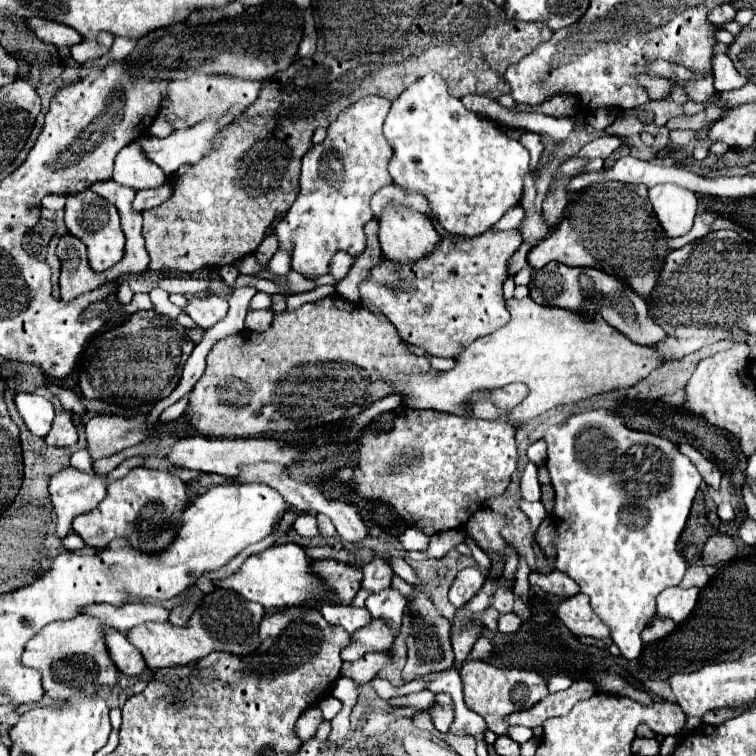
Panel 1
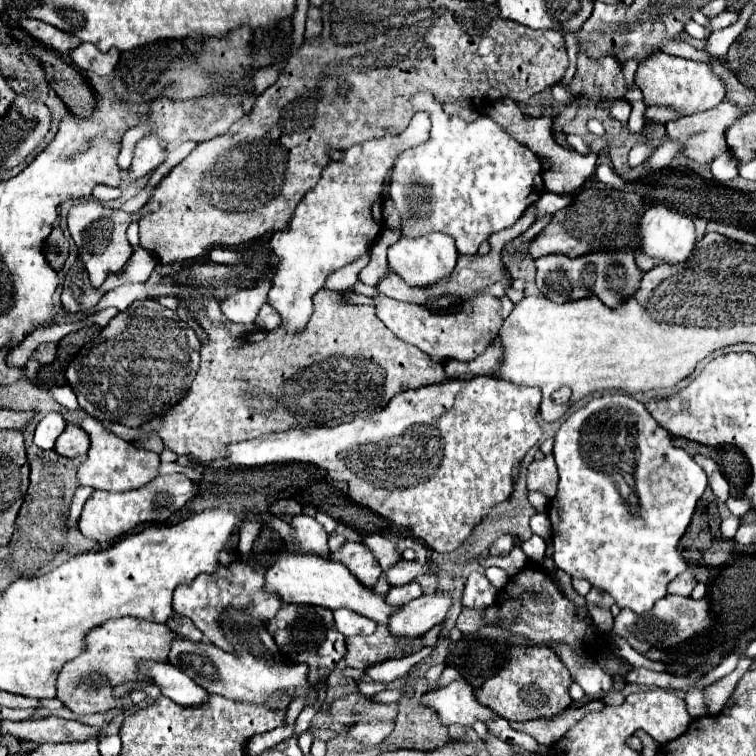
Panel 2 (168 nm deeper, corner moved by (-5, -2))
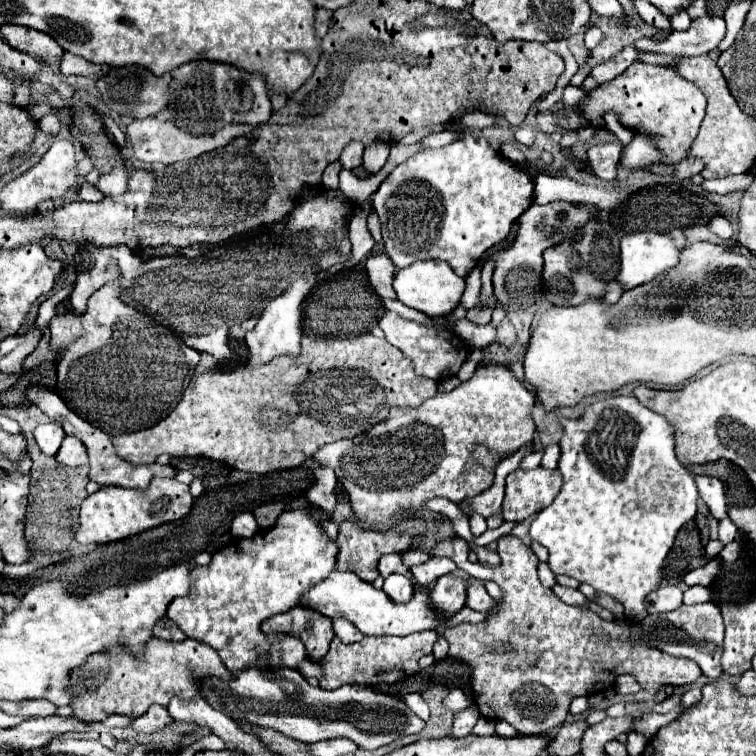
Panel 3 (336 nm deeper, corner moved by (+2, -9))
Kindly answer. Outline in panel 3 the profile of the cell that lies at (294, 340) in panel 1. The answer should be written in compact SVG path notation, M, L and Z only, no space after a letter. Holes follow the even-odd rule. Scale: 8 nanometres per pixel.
M371 334L329 340L303 336L301 346L303 350L299 356L279 356L253 370L247 368L247 362L239 362L233 372L219 372L219 368L213 368L201 374L185 390L183 400L165 420L147 430L121 434L119 438L115 436L113 446L117 456L131 464L153 464L161 454L205 456L223 462L231 469L265 476L301 466L321 448L321 444L367 432L385 420L393 406L417 408L423 400L437 394L437 382L417 376L411 360L385 338L375 338Z

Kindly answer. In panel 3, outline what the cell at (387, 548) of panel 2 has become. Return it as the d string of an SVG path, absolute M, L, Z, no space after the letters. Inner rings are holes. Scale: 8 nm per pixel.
M385 554L385 556L381 556L381 560L379 560L379 572L381 572L381 576L403 574L403 576L407 576L407 578L411 580L409 566L403 564L401 554Z

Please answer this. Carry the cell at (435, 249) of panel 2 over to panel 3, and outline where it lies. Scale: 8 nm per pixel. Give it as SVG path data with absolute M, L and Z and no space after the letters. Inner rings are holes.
M421 260L421 262L411 264L409 268L397 270L395 272L395 280L393 280L393 288L397 292L397 298L405 306L415 308L415 310L427 314L429 318L439 318L443 314L453 312L459 306L463 290L465 290L465 278L457 276L447 262Z

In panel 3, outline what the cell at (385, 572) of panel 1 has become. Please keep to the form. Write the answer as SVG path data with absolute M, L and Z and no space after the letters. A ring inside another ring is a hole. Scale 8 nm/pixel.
M429 558L425 564L413 566L411 572L413 572L413 576L415 576L415 580L417 580L419 586L429 586L439 576L453 572L455 568L457 568L455 562L449 560L449 558Z

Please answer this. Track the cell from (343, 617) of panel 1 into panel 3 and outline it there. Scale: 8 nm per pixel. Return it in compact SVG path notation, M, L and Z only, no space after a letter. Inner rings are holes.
M335 618L333 620L333 630L335 630L335 636L339 636L341 642L345 642L345 644L353 644L353 642L361 642L363 640L363 634L349 620Z

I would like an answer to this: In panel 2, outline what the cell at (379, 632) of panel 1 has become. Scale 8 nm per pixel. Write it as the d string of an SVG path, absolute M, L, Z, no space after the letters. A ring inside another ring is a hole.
M434 593L434 595L422 595L408 605L402 605L396 609L388 619L388 631L390 635L398 639L416 639L426 635L434 625L442 623L448 607L452 603L452 597Z

